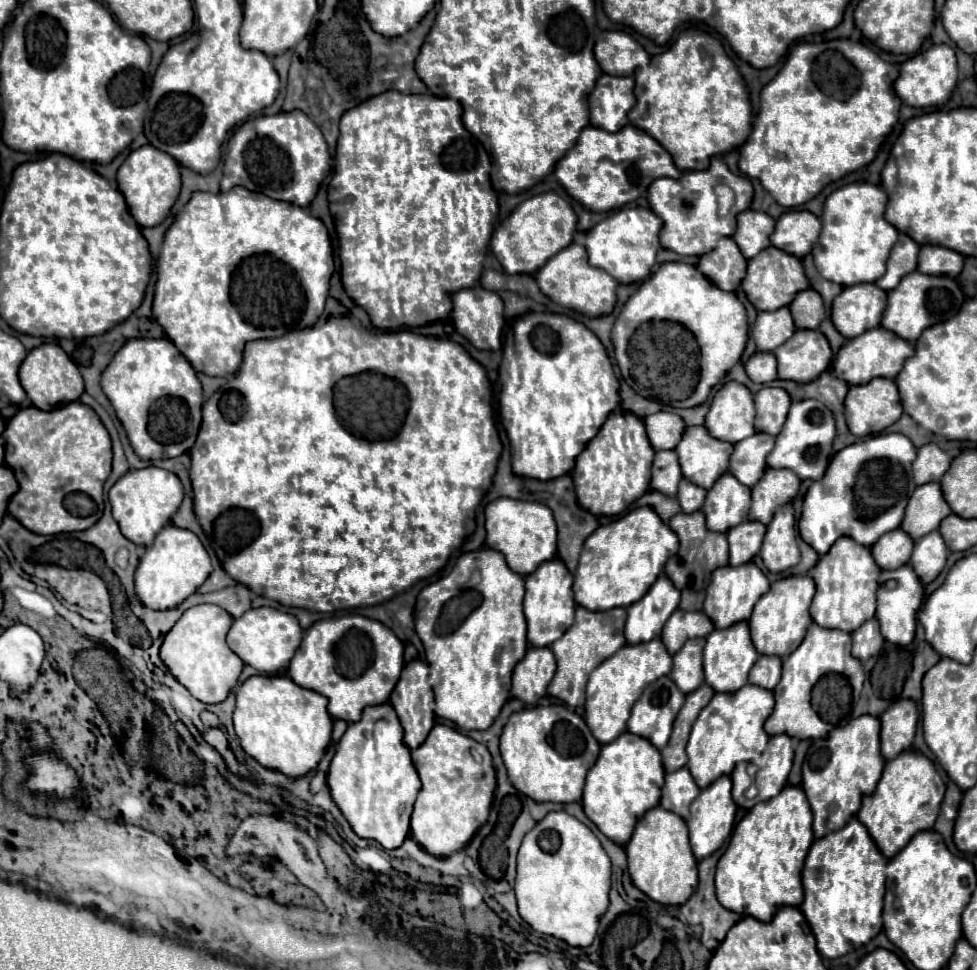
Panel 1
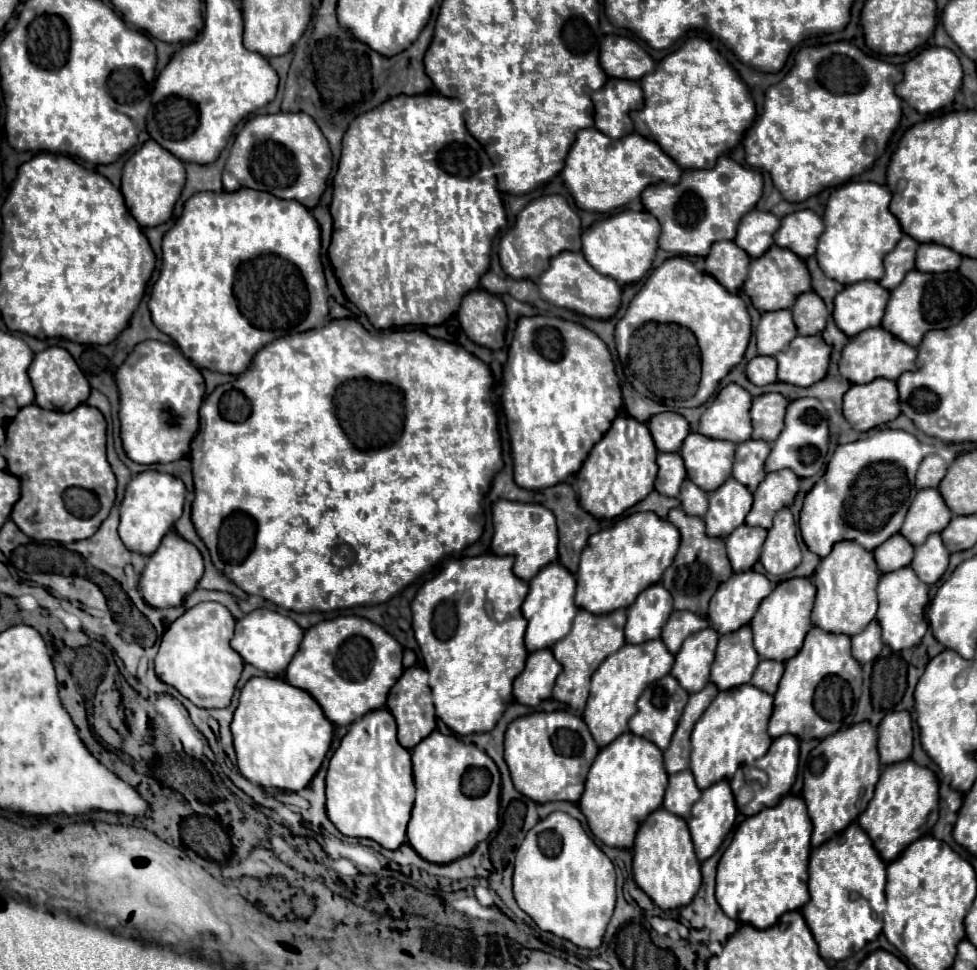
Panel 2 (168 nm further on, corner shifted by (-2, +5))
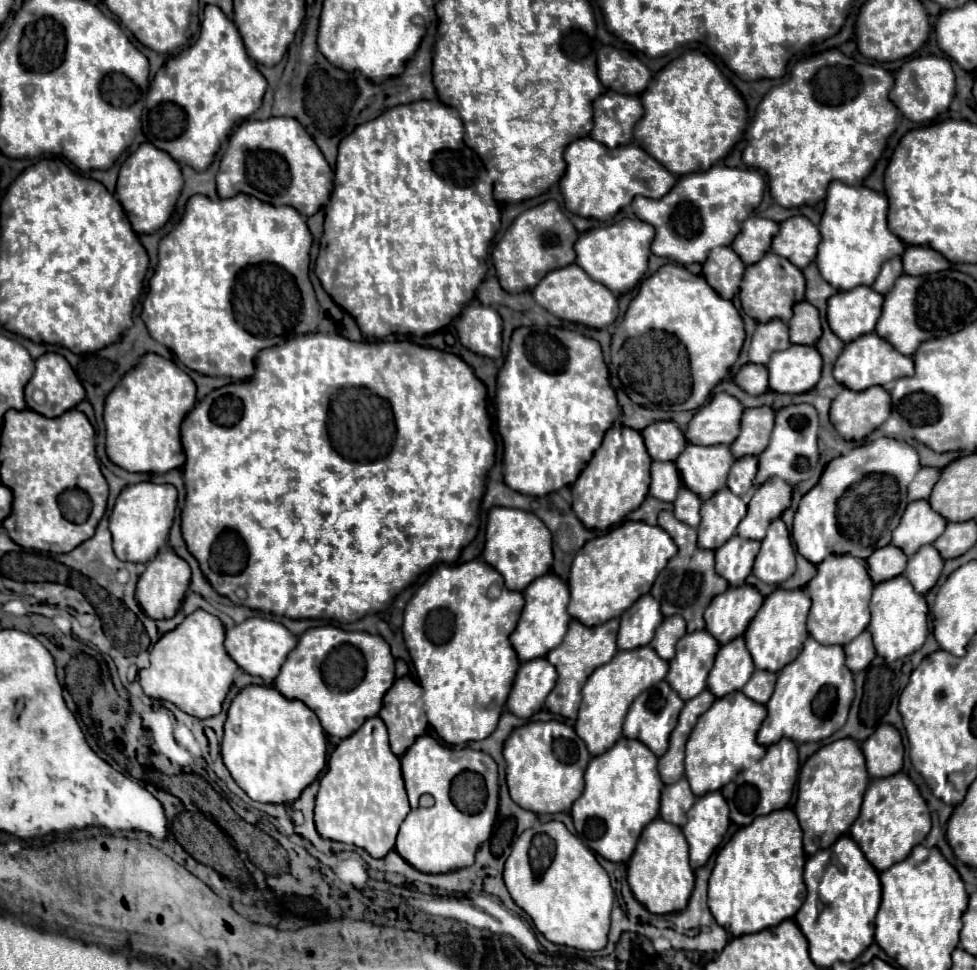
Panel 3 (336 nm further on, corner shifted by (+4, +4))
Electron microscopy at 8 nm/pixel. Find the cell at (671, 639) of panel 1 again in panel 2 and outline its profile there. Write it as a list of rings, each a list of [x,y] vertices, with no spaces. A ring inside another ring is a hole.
[[[673,611],[661,639],[667,645],[669,653],[675,655],[681,649],[681,643],[685,641],[685,637],[689,637],[693,631],[705,629],[707,625],[709,623],[705,619],[701,619],[699,615],[693,615],[691,611]]]

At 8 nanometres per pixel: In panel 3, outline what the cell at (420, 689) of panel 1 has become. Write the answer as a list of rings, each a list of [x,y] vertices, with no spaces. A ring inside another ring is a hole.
[[[411,676],[397,678],[383,698],[379,716],[387,724],[393,754],[403,756],[403,752],[415,742],[415,738],[425,734],[427,730],[423,688]]]

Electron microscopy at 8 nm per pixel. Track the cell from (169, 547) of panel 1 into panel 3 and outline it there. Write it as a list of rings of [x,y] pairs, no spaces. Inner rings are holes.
[[[171,548],[159,550],[159,554],[147,562],[145,572],[139,576],[137,582],[137,600],[143,608],[143,612],[153,618],[153,620],[161,620],[161,618],[173,618],[175,612],[179,610],[183,596],[189,588],[191,582],[191,568],[189,564],[177,556]]]

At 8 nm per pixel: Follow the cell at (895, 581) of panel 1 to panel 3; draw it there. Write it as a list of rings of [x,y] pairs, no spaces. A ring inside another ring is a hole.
[[[895,576],[895,580],[885,580],[883,584],[875,584],[875,592],[871,598],[871,624],[867,628],[873,634],[873,644],[879,656],[887,662],[909,656],[919,650],[927,636],[927,602],[921,594],[917,594],[911,582],[905,576]]]

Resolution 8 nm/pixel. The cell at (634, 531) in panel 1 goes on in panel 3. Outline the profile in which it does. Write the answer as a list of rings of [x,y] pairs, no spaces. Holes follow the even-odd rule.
[[[631,520],[589,540],[571,564],[569,614],[585,626],[597,626],[611,618],[619,618],[641,594],[651,590],[657,574],[667,566],[667,560],[675,556],[675,552],[675,542],[663,528]]]

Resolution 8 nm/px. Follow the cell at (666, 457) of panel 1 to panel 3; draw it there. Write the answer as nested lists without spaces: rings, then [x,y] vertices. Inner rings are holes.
[[[653,462],[651,464],[651,486],[649,494],[663,502],[673,502],[677,496],[677,490],[681,486],[679,470],[675,468],[675,462]]]

